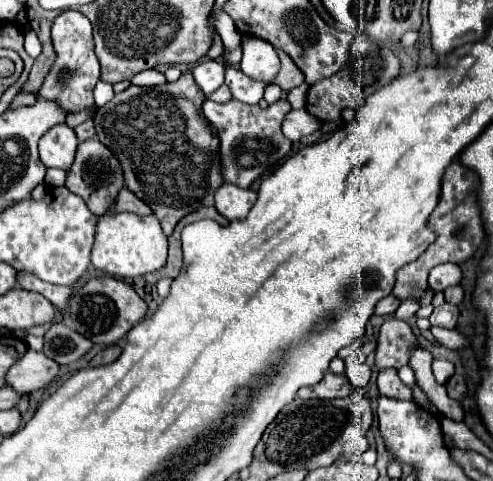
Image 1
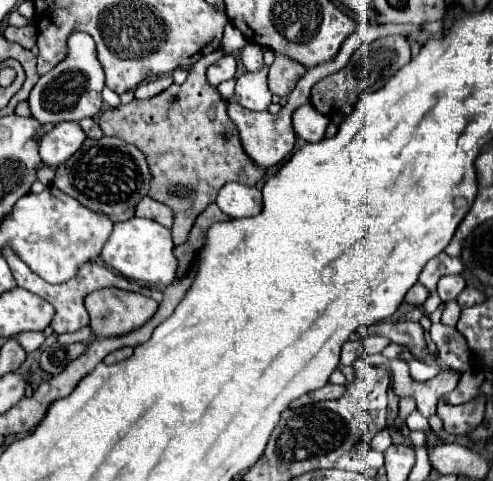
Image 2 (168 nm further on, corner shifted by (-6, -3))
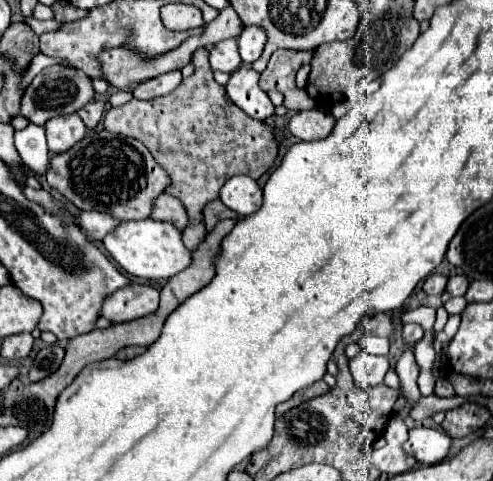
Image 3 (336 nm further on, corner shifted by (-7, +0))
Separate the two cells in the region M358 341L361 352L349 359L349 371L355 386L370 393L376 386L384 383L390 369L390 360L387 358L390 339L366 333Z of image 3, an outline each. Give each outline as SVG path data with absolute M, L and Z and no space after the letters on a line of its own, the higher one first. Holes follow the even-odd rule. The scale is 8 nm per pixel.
M366 333L358 341L360 348L363 351L370 352L370 354L387 355L390 350L390 339L381 337L380 335Z
M361 349L358 356L349 359L349 371L355 386L370 393L376 386L383 384L390 369L390 360L387 357L387 355L370 354Z

